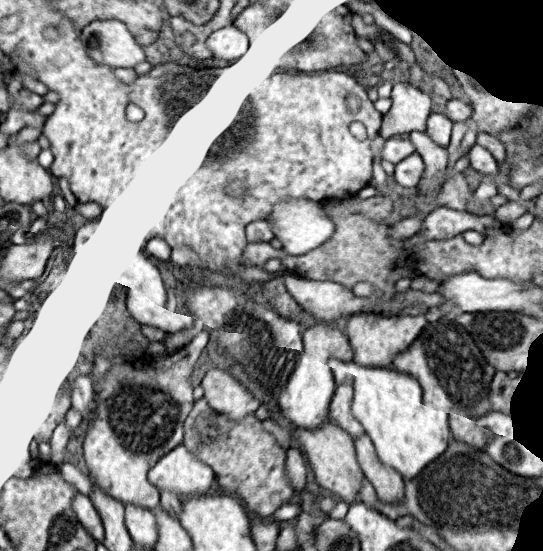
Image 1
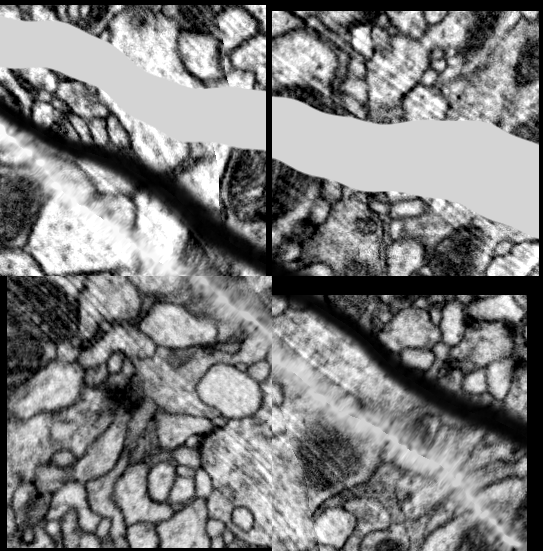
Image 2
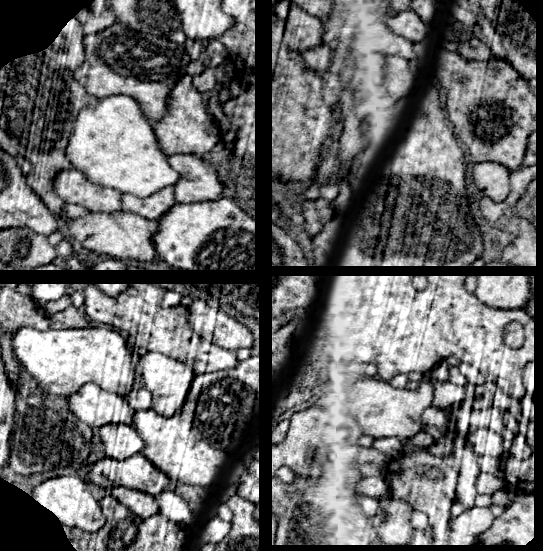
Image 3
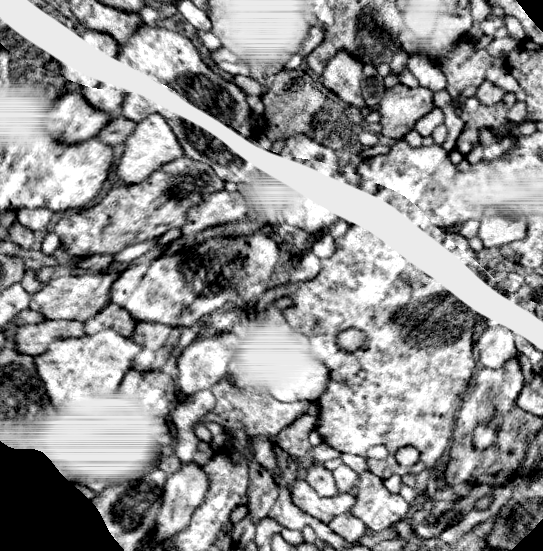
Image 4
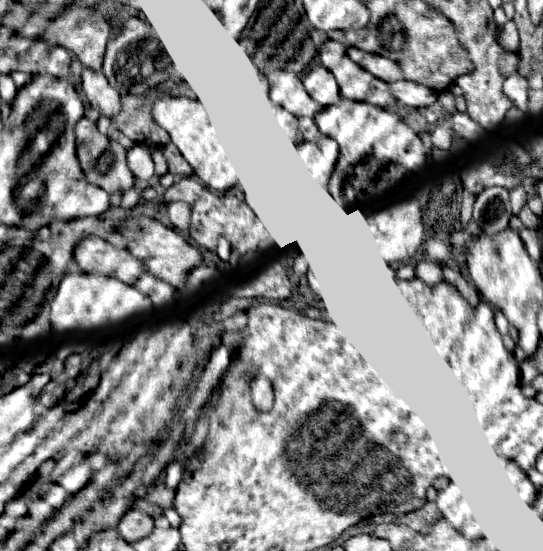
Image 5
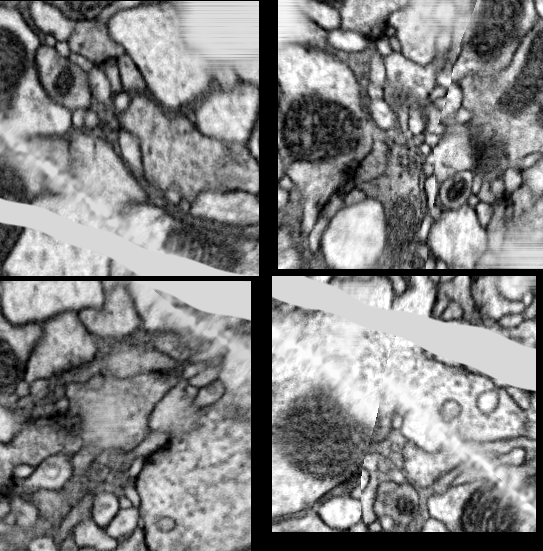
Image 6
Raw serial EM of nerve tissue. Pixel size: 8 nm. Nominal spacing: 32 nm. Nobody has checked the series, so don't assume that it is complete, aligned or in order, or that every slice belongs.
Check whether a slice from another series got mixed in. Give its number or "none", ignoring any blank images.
none

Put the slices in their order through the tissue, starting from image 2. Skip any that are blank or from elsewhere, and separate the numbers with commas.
2, 4, 1, 6, 3, 5

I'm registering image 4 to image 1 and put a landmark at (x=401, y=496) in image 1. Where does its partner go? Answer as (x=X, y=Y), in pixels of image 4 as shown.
(x=24, y=348)

